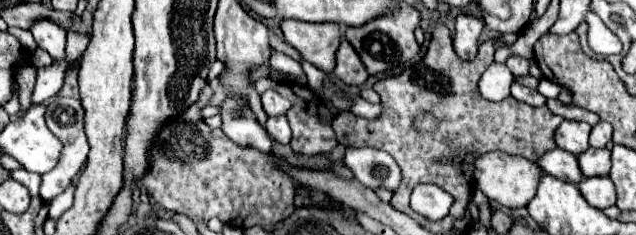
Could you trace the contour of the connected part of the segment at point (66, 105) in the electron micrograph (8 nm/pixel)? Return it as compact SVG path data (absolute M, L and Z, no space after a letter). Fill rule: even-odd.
M54 97L46 109L46 125L62 141L62 153L60 153L58 165L52 171L48 171L46 175L42 175L42 183L40 183L40 197L50 201L72 183L72 179L80 173L80 169L87 161L88 141L86 141L86 133L84 133L82 103L78 99L70 99L70 97Z

